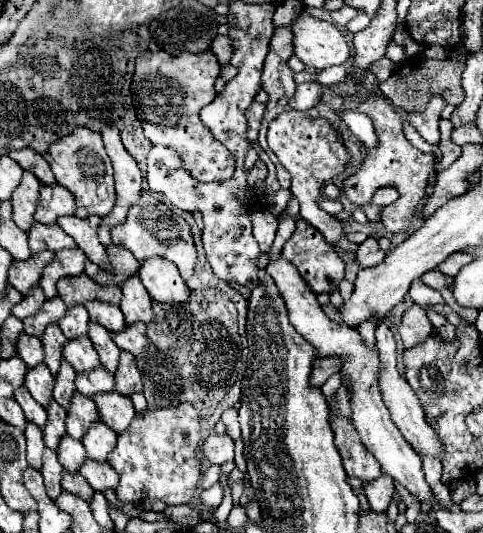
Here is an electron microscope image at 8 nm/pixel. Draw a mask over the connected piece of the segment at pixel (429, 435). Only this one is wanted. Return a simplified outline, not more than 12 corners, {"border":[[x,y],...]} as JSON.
{"border":[[376,328],[380,388],[394,426],[420,456],[442,460],[444,446],[422,404],[396,370],[396,342]]}

